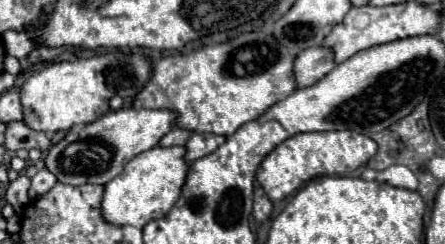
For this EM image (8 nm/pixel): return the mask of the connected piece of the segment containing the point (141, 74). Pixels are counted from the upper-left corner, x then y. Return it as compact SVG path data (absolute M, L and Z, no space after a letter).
M106 53L106 55L98 55L98 57L90 57L90 59L72 59L72 61L60 61L60 63L50 63L46 65L42 71L36 71L32 77L28 77L24 81L24 85L20 87L20 103L24 107L24 123L28 123L28 127L32 127L34 131L68 131L74 125L86 125L96 121L98 117L102 117L104 113L110 111L110 97L120 95L120 97L128 97L132 99L150 79L150 65L146 61L144 55L140 53L132 53L132 55L124 55L124 53Z

